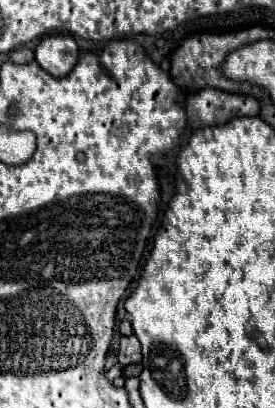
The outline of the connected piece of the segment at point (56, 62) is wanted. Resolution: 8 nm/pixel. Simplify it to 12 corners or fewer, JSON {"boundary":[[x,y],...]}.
{"boundary":[[70,35],[44,37],[36,61],[54,77],[66,77],[78,61]]}

